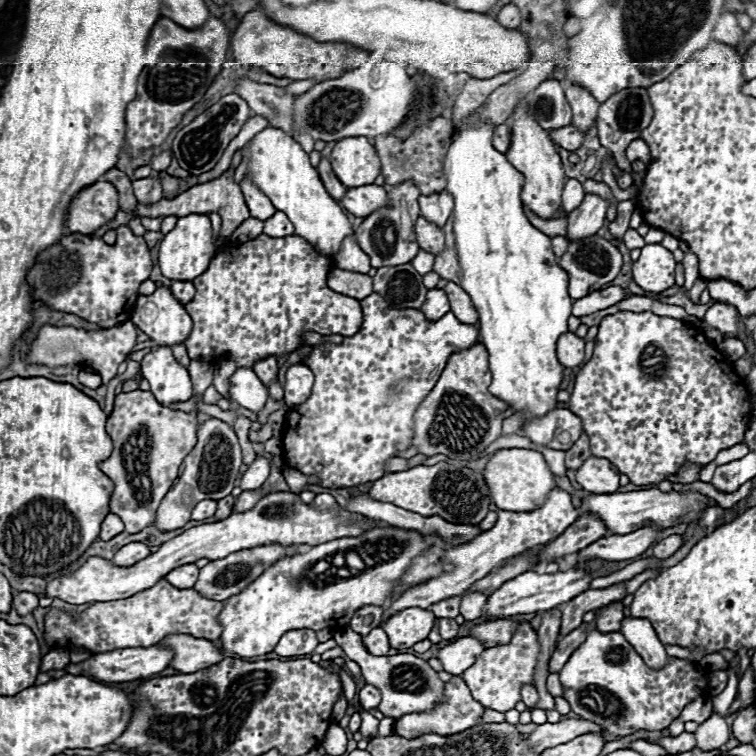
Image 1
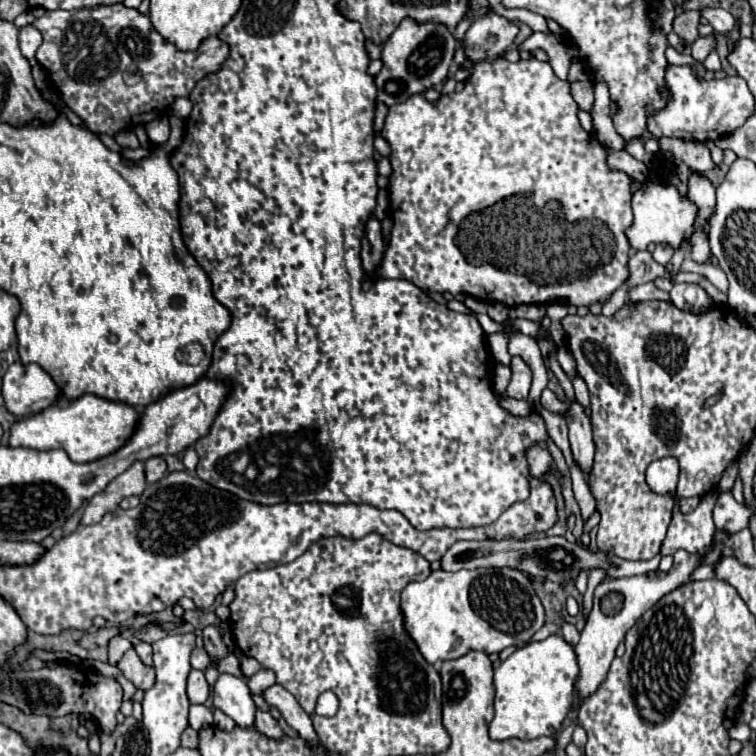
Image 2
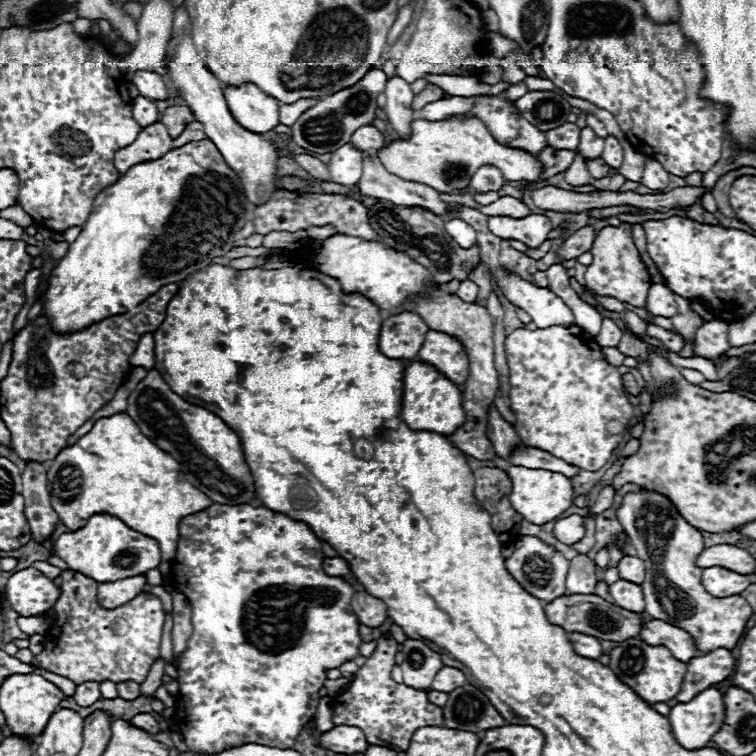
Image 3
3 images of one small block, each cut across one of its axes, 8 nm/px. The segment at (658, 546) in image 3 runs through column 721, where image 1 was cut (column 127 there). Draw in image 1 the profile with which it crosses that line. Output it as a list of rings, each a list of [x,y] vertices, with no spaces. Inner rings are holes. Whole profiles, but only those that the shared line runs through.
[[[162,578],[144,592],[138,592],[124,600],[96,602],[76,616],[50,608],[50,612],[44,616],[44,640],[50,648],[64,648],[68,652],[86,648],[92,654],[110,652],[114,648],[148,648],[158,644],[158,640],[162,640],[162,636],[168,636],[170,632],[190,634],[194,638],[206,638],[206,640],[218,640],[222,628],[216,622],[216,616],[220,610],[222,602],[202,598],[194,588],[188,590],[174,588]]]

